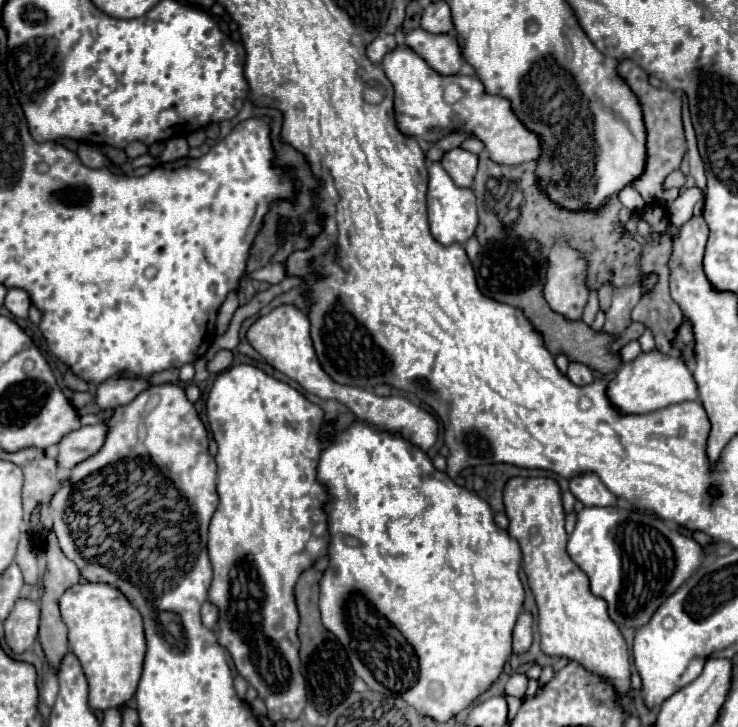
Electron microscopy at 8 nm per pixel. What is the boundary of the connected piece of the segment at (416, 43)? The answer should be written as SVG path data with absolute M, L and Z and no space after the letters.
M415 28L407 34L405 44L413 48L441 76L457 74L463 64L461 46L453 34L431 34L423 28Z

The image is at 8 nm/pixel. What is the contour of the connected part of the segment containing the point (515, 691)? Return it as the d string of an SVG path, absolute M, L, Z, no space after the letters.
M513 674L509 678L509 682L505 684L505 696L517 696L517 698L523 698L525 690L527 690L527 684L529 684L529 678L525 674Z

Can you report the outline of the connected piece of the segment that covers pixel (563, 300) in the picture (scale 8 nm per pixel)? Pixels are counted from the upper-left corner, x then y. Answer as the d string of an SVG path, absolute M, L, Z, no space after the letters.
M561 238L549 254L545 298L555 312L571 320L579 320L587 304L589 290L585 270L587 262L583 254Z

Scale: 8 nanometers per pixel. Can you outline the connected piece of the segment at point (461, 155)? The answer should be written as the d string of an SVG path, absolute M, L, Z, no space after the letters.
M453 148L443 154L441 164L449 176L453 176L453 182L457 186L471 186L473 176L477 172L477 156L463 150L463 148Z

